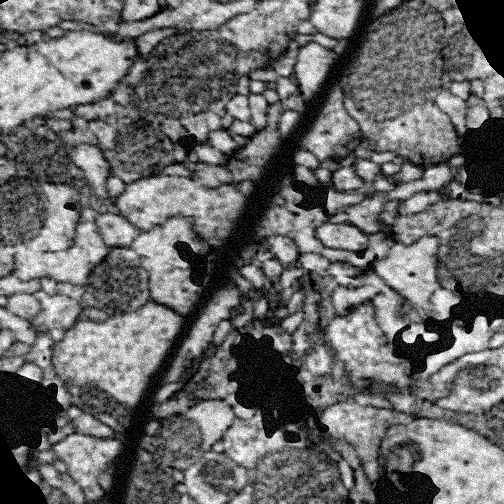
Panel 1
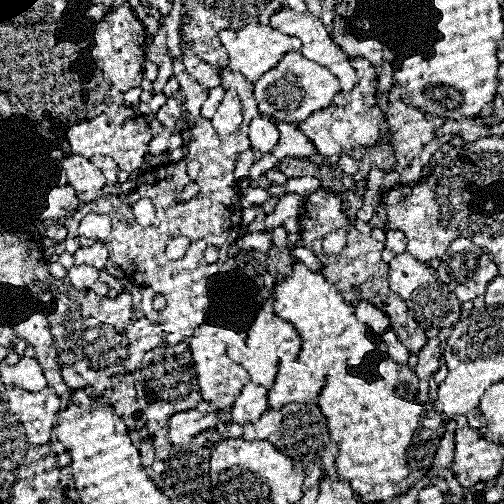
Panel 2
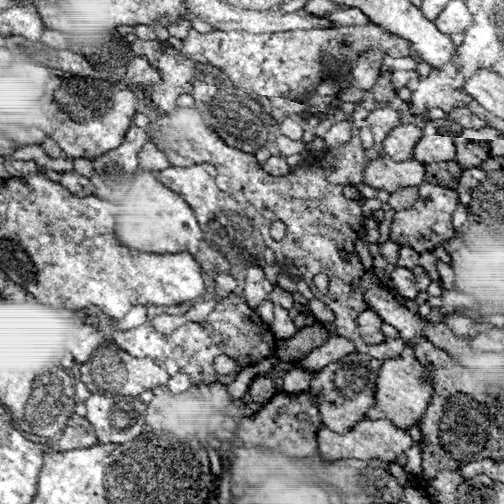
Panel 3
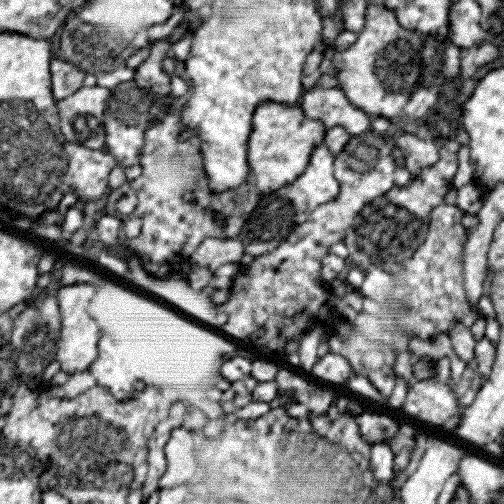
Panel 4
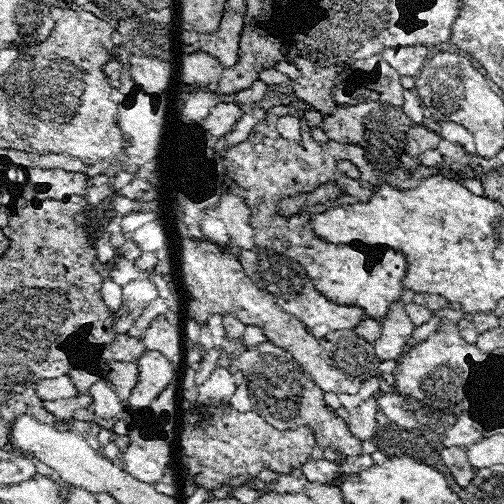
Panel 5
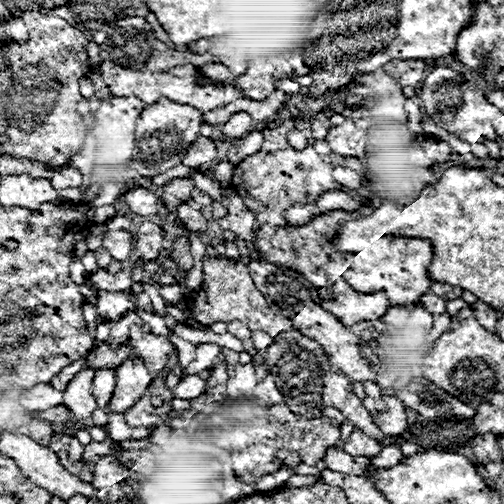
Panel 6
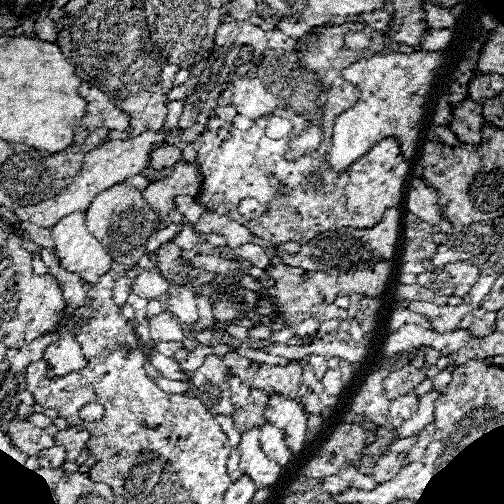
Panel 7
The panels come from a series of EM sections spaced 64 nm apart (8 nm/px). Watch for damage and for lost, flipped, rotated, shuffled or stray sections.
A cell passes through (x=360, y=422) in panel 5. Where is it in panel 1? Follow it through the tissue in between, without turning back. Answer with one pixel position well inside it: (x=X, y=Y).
(x=94, y=167)

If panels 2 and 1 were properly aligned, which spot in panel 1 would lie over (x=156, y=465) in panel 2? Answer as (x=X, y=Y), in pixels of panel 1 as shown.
(x=44, y=129)

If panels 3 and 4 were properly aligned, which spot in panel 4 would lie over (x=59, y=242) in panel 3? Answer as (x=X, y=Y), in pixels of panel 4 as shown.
(x=253, y=52)

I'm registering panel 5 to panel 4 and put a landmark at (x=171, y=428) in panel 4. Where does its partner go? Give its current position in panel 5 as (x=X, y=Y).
(x=75, y=177)

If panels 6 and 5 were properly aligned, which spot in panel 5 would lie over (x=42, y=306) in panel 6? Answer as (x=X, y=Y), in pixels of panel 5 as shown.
(x=67, y=296)

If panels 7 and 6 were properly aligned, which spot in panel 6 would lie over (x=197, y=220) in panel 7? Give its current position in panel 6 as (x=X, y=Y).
(x=220, y=186)

